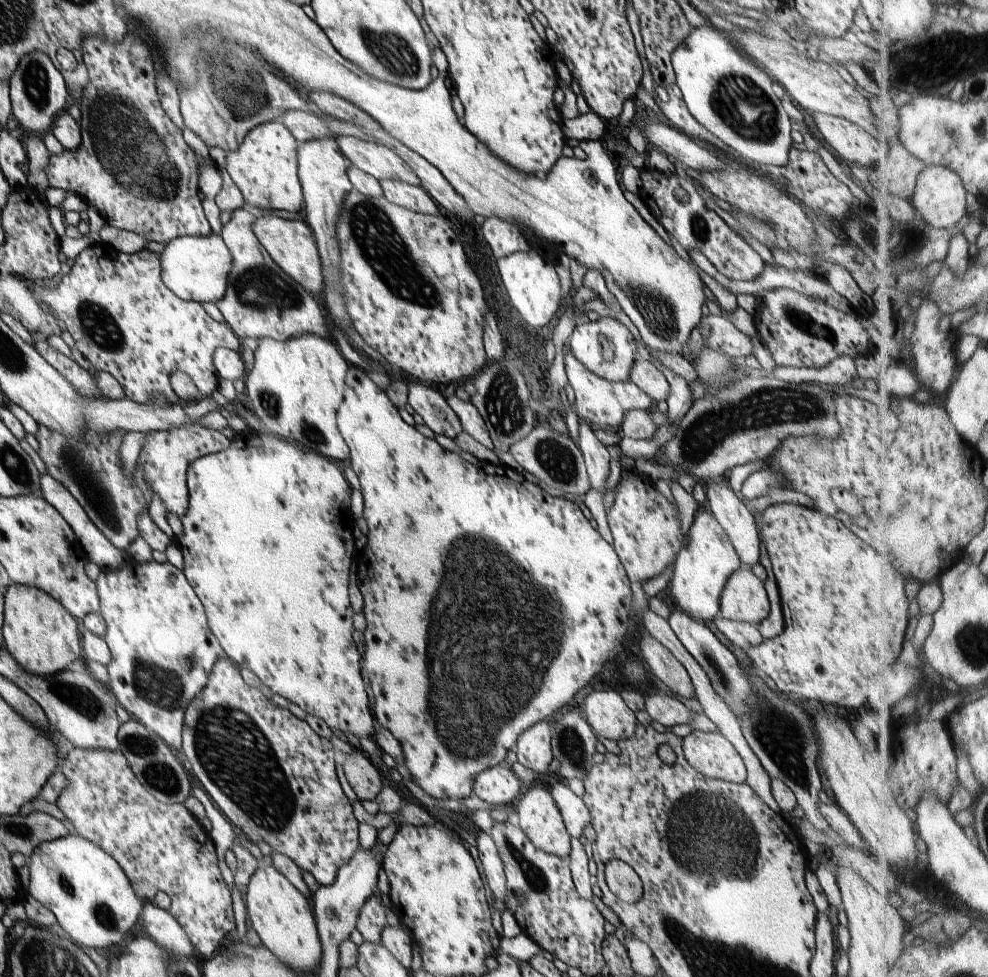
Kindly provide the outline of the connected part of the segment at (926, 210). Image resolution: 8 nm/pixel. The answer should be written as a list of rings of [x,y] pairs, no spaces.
[[[929,165],[919,178],[919,185],[912,201],[928,222],[938,228],[949,228],[956,232],[956,228],[960,226],[959,222],[969,213],[968,191],[967,182],[959,171],[944,165]]]

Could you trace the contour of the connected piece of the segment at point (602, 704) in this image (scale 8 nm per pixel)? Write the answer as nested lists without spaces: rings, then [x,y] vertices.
[[[612,690],[590,692],[583,707],[586,720],[596,736],[617,742],[633,737],[637,716],[620,697],[620,693]]]

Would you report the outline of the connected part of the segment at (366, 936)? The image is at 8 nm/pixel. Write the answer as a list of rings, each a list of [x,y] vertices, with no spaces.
[[[375,894],[370,895],[360,908],[355,924],[363,936],[363,940],[371,943],[381,942],[382,929],[387,925],[387,907],[382,904],[382,899]]]

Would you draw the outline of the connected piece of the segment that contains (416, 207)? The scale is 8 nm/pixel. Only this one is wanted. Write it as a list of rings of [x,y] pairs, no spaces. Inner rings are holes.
[[[384,179],[379,181],[383,188],[383,196],[391,203],[402,208],[416,211],[418,214],[438,215],[438,206],[424,188],[399,180]]]

